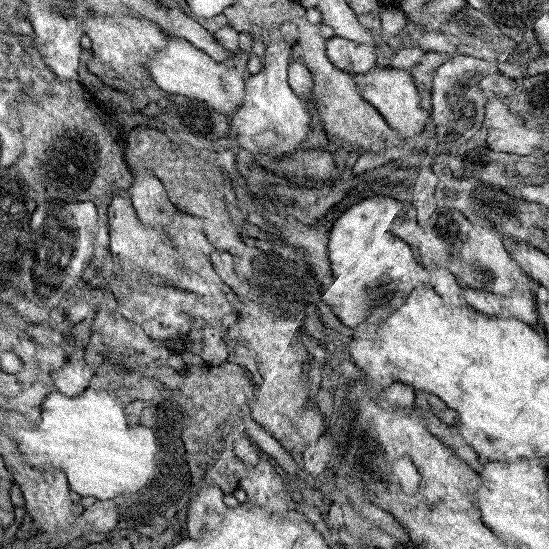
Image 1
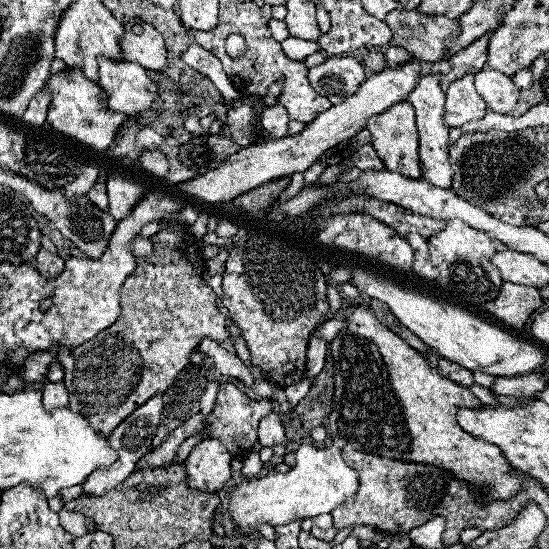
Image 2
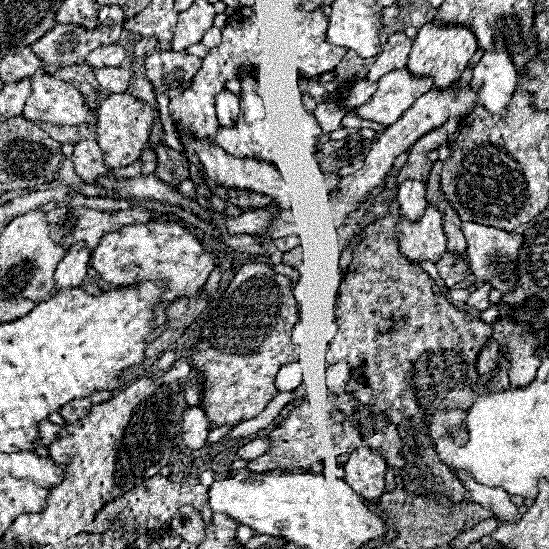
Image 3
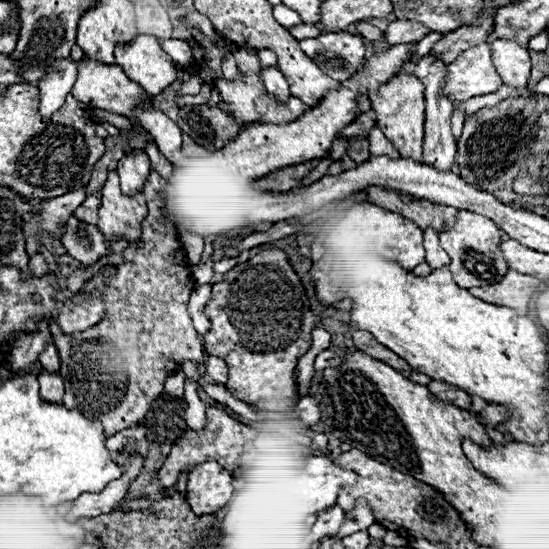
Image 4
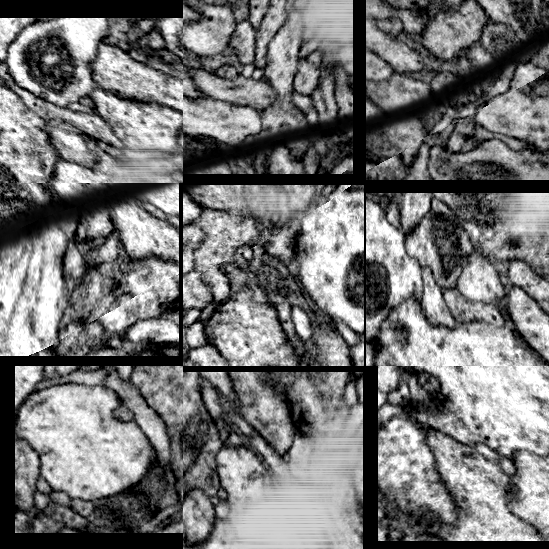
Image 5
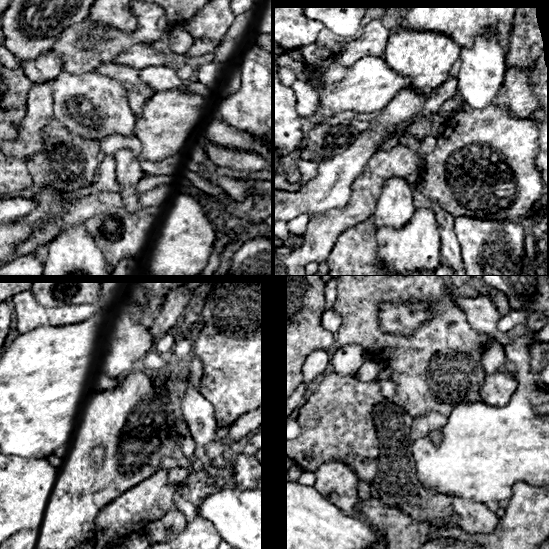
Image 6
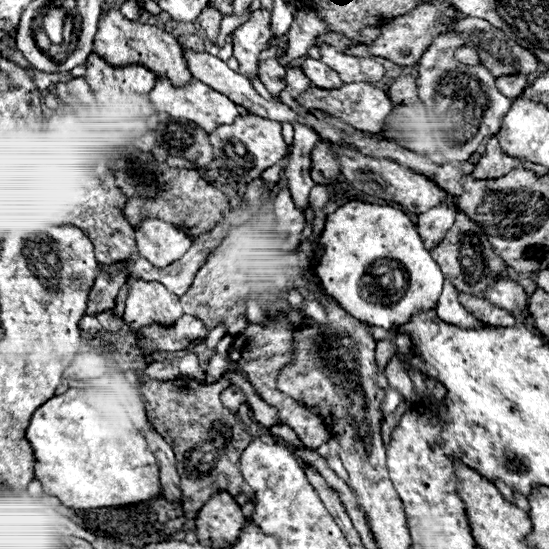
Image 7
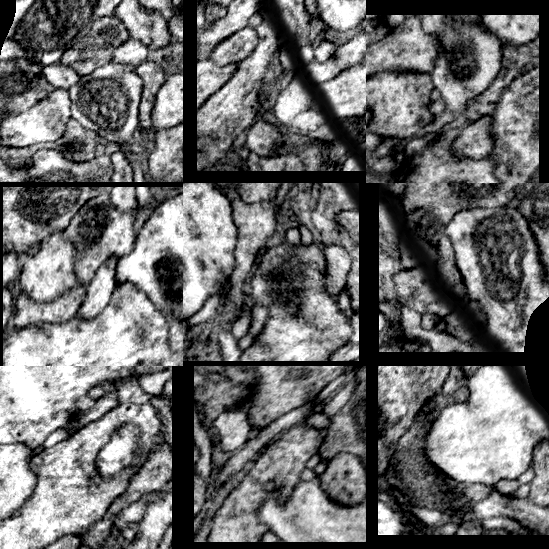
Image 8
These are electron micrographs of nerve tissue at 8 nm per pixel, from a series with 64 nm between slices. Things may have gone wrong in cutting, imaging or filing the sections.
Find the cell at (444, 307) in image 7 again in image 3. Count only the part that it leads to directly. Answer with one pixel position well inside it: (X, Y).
(71, 271)

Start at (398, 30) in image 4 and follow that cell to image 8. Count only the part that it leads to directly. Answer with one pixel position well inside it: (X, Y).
(131, 52)

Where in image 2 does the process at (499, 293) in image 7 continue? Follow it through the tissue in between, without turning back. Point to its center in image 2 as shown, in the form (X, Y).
(463, 256)

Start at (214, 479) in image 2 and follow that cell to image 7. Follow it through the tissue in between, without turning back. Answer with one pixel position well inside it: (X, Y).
(219, 524)

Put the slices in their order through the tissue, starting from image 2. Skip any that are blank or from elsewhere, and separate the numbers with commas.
2, 4, 3, 6, 1, 8, 5, 7

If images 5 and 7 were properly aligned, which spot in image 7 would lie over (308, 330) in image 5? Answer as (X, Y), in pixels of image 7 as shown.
(329, 327)

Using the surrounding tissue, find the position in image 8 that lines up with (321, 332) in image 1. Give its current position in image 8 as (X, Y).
(226, 315)

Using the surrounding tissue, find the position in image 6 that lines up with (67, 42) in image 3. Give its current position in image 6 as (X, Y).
(98, 34)

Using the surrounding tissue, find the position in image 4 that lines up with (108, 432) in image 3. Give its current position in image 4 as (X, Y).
(417, 417)

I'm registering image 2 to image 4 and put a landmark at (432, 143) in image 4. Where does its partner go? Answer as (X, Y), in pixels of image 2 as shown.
(424, 163)

